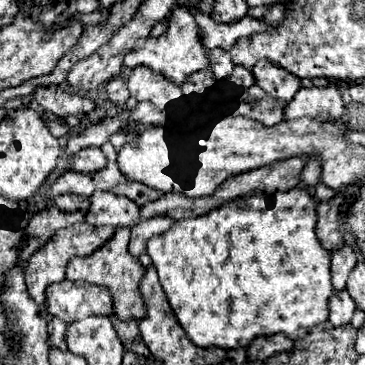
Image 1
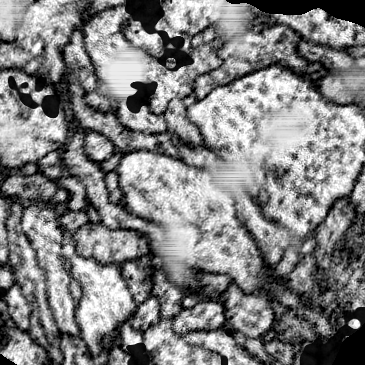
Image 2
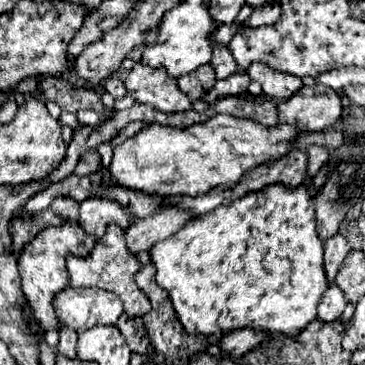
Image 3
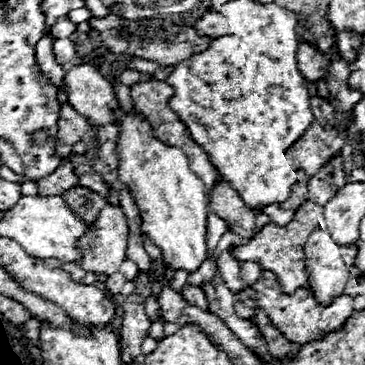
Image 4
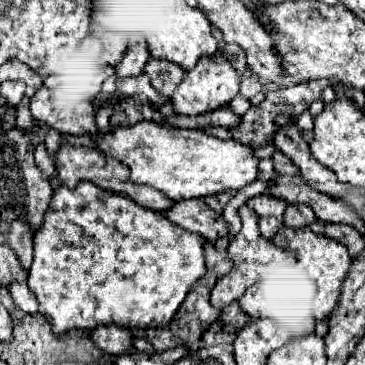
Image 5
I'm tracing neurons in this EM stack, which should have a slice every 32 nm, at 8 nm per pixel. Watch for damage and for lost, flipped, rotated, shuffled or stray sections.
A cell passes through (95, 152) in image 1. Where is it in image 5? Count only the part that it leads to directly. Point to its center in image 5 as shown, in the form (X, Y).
(281, 166)

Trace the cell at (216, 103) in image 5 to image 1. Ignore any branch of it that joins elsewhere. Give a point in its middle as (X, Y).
(145, 85)

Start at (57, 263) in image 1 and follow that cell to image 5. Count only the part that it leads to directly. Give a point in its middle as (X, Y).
(325, 263)

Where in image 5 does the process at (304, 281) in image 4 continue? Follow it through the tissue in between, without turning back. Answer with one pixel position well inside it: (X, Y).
(254, 260)

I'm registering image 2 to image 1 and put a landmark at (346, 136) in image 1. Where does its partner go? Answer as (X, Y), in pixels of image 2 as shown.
(290, 301)

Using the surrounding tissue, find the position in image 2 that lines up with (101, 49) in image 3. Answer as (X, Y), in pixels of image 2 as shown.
(37, 245)

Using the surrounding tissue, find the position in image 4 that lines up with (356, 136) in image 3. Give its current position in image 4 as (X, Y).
(107, 46)

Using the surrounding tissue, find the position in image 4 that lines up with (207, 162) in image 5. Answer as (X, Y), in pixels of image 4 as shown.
(175, 226)

